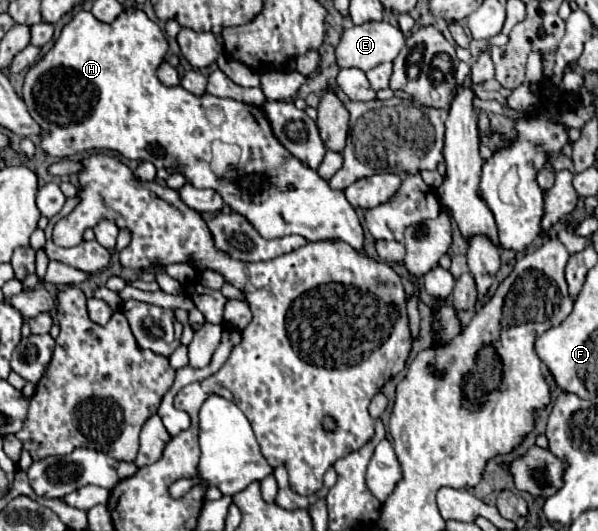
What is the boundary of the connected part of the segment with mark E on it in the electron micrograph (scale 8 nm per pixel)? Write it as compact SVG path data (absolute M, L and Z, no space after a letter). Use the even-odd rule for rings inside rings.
M364 23L346 29L336 47L340 67L370 71L380 63L394 61L404 47L404 35L390 23Z

